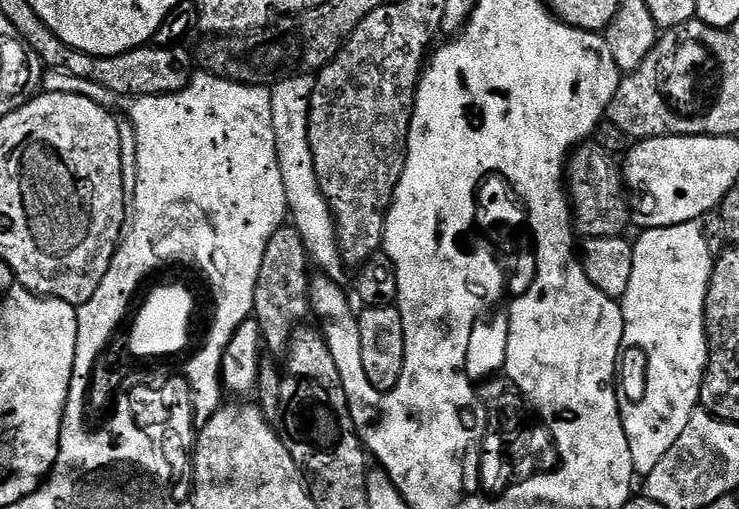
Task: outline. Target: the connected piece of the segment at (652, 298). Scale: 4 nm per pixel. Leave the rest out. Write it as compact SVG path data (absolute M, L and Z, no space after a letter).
M699 223L679 224L665 228L646 228L634 240L634 271L624 299L619 301L624 319L624 342L628 348L641 348L648 353L646 394L620 409L620 417L630 442L630 454L637 477L646 478L666 454L682 438L682 430L690 426L690 418L701 407L700 391L708 369L708 331L704 321L706 294L712 277L714 256L707 246L709 233Z

